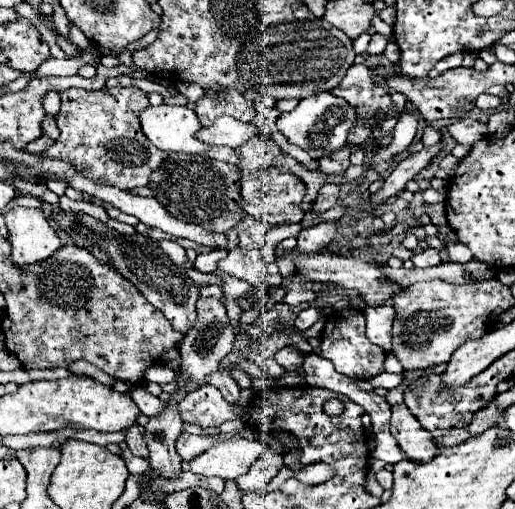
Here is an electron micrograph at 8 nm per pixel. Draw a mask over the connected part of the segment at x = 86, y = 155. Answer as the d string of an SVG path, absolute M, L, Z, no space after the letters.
M115 87L115 89L65 89L61 95L61 111L55 115L59 127L59 139L41 157L61 159L71 163L83 177L111 185L117 189L133 189L149 183L151 171L163 163L165 151L157 149L143 137L139 129L139 113L149 105L147 93L137 87Z

